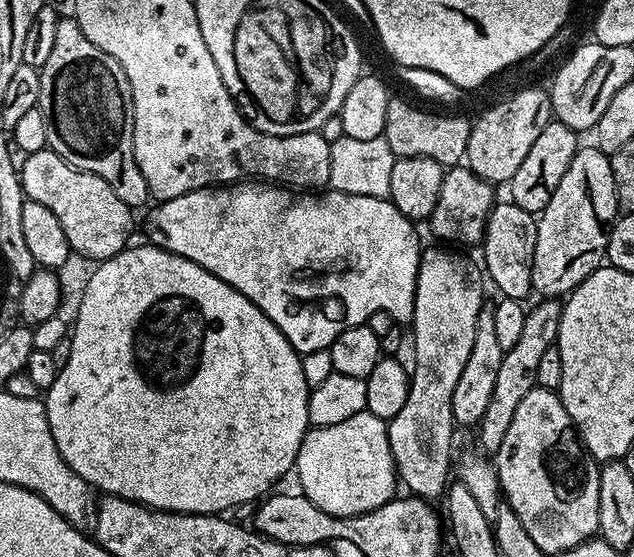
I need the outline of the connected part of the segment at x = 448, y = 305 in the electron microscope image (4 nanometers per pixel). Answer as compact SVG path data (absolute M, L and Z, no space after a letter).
M425 250L420 257L420 272L416 278L416 304L414 305L414 313L412 314L412 322L410 324L410 347L416 350L416 360L410 363L410 378L408 381L408 396L402 405L402 409L396 411L395 417L387 420L386 430L388 432L388 440L390 441L390 453L394 457L394 465L396 473L401 484L404 483L409 487L411 494L417 499L427 499L436 501L436 498L443 496L450 486L450 478L448 474L454 471L454 455L452 459L452 427L454 428L454 420L452 417L452 402L454 401L454 388L458 386L458 376L462 373L466 360L470 358L470 349L474 349L474 329L478 325L478 313L481 307L485 306L484 299L484 283L482 271L479 266L476 267L468 259L463 259L460 255L439 255L436 251Z

